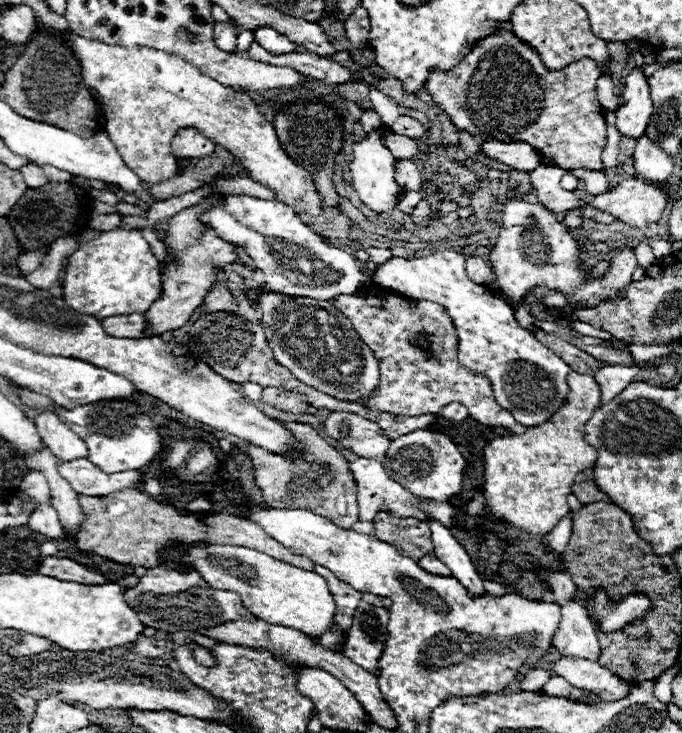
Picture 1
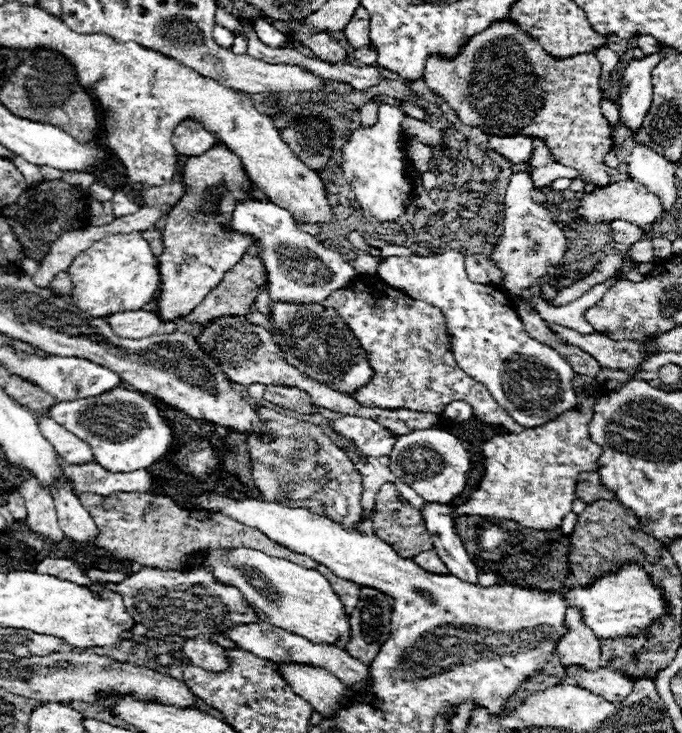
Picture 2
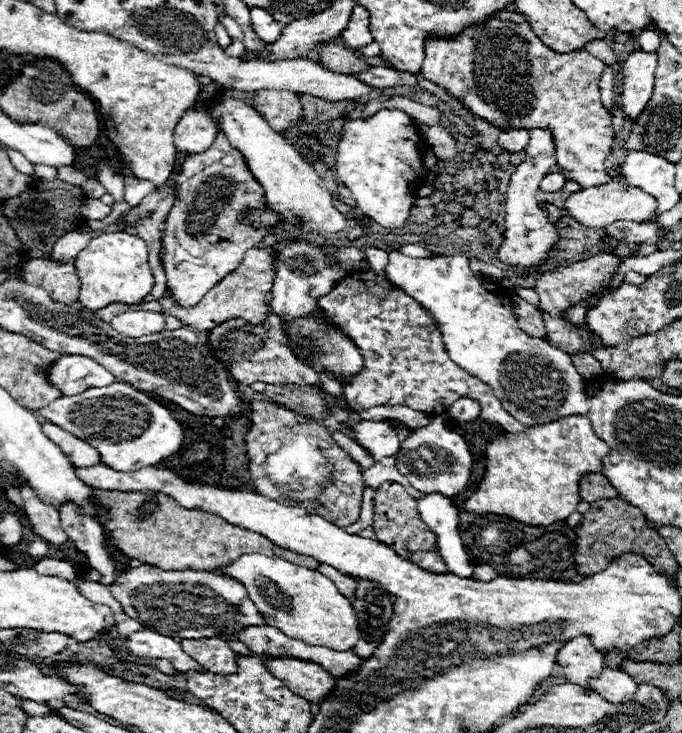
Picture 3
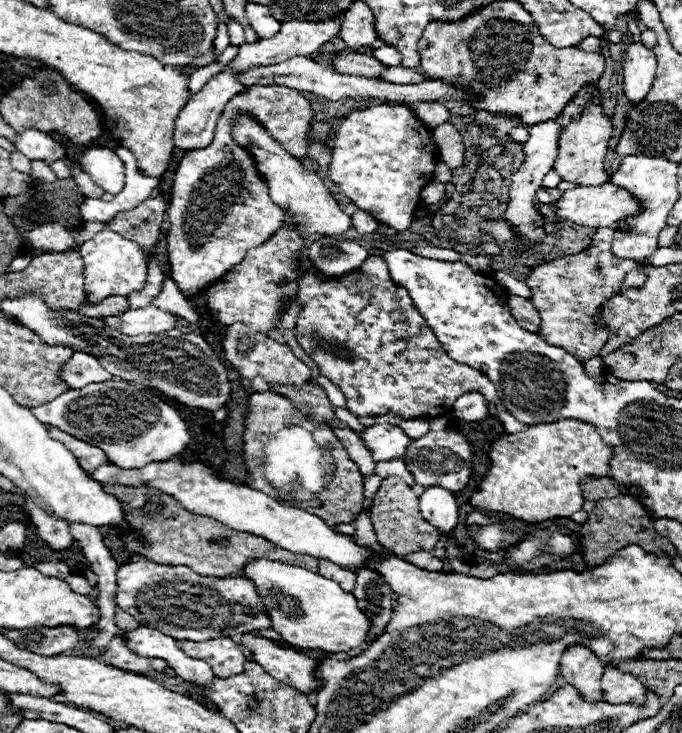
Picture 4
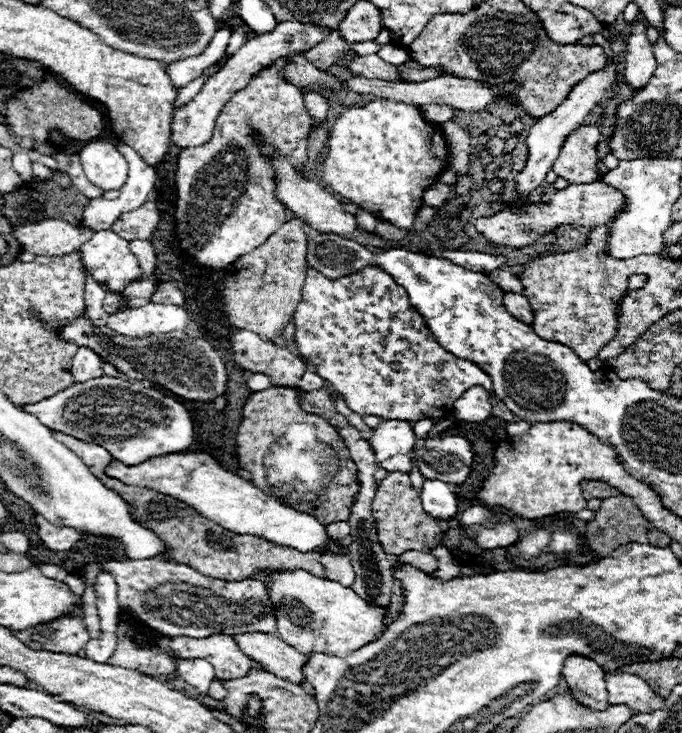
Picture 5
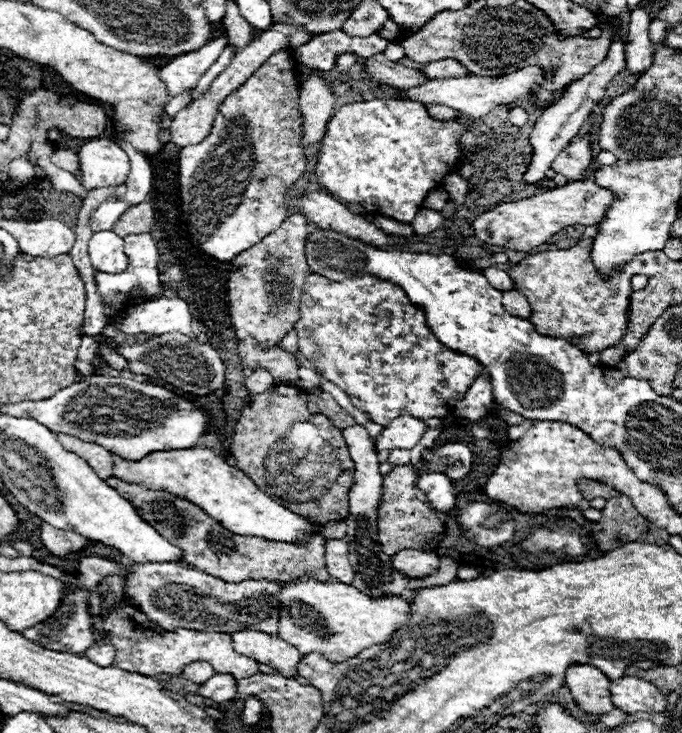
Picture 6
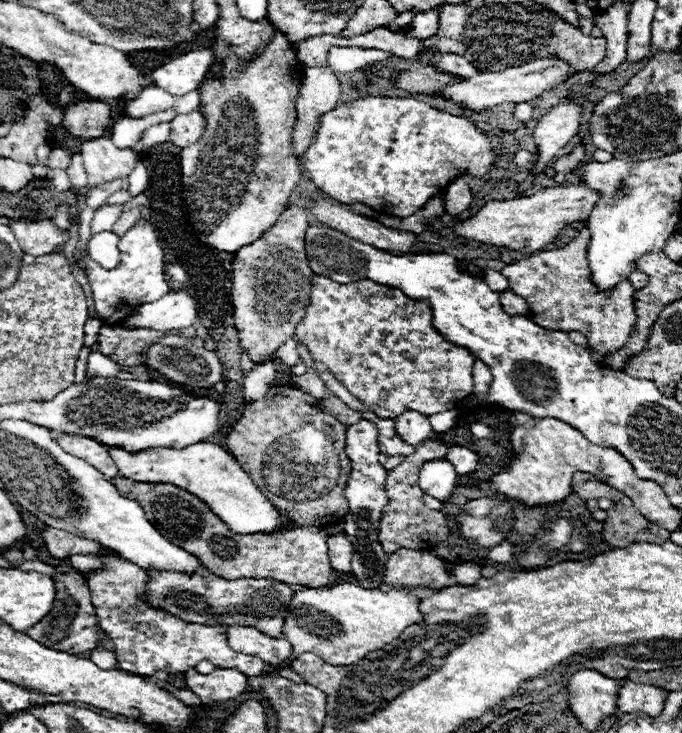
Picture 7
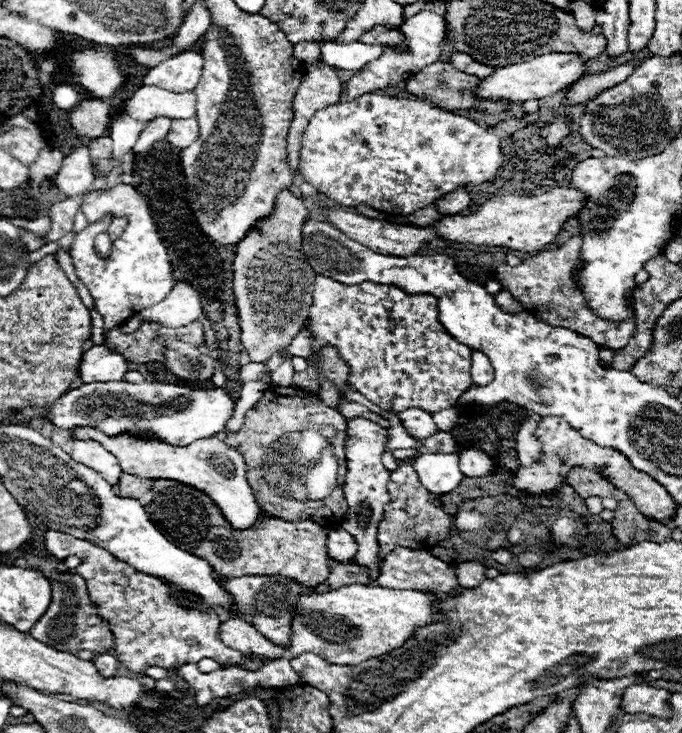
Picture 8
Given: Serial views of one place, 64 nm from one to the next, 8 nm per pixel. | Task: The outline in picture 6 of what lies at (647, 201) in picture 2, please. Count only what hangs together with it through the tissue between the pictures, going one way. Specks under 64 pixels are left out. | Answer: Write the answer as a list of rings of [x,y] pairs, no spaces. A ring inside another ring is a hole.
[[[592,180],[570,182],[560,188],[550,188],[544,194],[538,194],[532,198],[496,204],[494,208],[474,218],[472,236],[476,236],[478,240],[484,240],[486,244],[504,246],[504,248],[518,250],[518,252],[530,252],[546,244],[564,226],[598,224],[604,218],[604,212],[610,206],[612,198],[614,196],[610,190],[596,186]]]

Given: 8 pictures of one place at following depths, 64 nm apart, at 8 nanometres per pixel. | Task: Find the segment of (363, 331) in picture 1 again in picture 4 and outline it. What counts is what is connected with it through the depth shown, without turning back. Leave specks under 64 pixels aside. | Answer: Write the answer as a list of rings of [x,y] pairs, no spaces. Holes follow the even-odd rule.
[[[378,254],[370,256],[362,264],[360,270],[354,270],[350,274],[344,274],[344,276],[338,276],[338,278],[332,278],[326,282],[320,282],[316,272],[310,270],[300,282],[298,302],[302,306],[300,316],[296,316],[296,330],[294,330],[298,344],[316,362],[316,366],[320,368],[320,374],[330,378],[342,390],[348,410],[354,412],[356,416],[392,414],[392,416],[400,416],[404,420],[436,418],[436,416],[444,416],[450,412],[456,396],[462,396],[464,392],[484,392],[484,398],[490,404],[490,414],[498,416],[502,420],[508,434],[518,434],[518,432],[528,430],[528,424],[518,422],[510,412],[506,412],[506,408],[498,400],[494,384],[482,372],[452,360],[444,352],[442,344],[438,342],[438,338],[434,336],[434,332],[430,330],[430,326],[426,324],[422,314],[414,308],[408,292],[392,282],[392,278],[388,274],[388,266]],[[320,340],[334,342],[336,346],[346,348],[352,354],[352,360],[344,360],[344,358],[334,356],[332,352],[320,348],[318,346]]]

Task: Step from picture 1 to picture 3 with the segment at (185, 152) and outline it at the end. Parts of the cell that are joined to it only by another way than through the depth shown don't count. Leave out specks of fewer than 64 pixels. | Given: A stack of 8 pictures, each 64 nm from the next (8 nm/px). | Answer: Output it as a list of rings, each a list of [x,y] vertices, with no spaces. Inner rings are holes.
[[[214,80],[202,88],[202,94],[198,94],[198,100],[190,110],[182,114],[174,128],[174,146],[178,152],[204,152],[212,146],[216,138],[216,122],[210,116],[210,106],[218,100],[220,94],[234,90],[216,84]]]

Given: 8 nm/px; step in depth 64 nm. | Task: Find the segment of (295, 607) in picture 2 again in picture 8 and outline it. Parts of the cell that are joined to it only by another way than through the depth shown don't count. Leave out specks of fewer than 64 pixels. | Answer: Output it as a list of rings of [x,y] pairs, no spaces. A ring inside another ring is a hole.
[[[348,584],[324,594],[302,594],[298,600],[296,616],[292,620],[290,650],[294,656],[300,652],[316,652],[324,660],[340,666],[356,666],[364,660],[390,654],[402,648],[416,628],[436,624],[446,618],[444,612],[434,612],[434,594],[420,590],[398,590],[366,584]]]

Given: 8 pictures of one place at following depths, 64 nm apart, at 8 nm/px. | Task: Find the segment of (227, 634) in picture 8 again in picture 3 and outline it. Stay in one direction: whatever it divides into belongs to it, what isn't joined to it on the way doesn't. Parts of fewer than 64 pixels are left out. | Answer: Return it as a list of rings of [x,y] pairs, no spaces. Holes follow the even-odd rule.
[[[266,656],[262,662],[272,676],[284,680],[292,692],[304,696],[308,702],[320,702],[334,688],[334,678],[320,664],[286,656]]]

